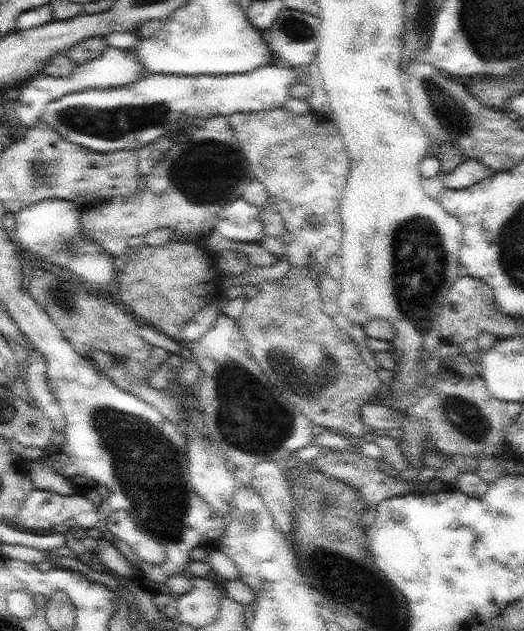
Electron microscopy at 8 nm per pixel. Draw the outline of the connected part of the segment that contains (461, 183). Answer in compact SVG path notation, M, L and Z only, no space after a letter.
M467 159L463 163L459 164L453 171L449 173L441 173L441 179L444 181L447 189L465 189L475 185L482 179L490 178L494 176L490 167L487 167L479 159Z

